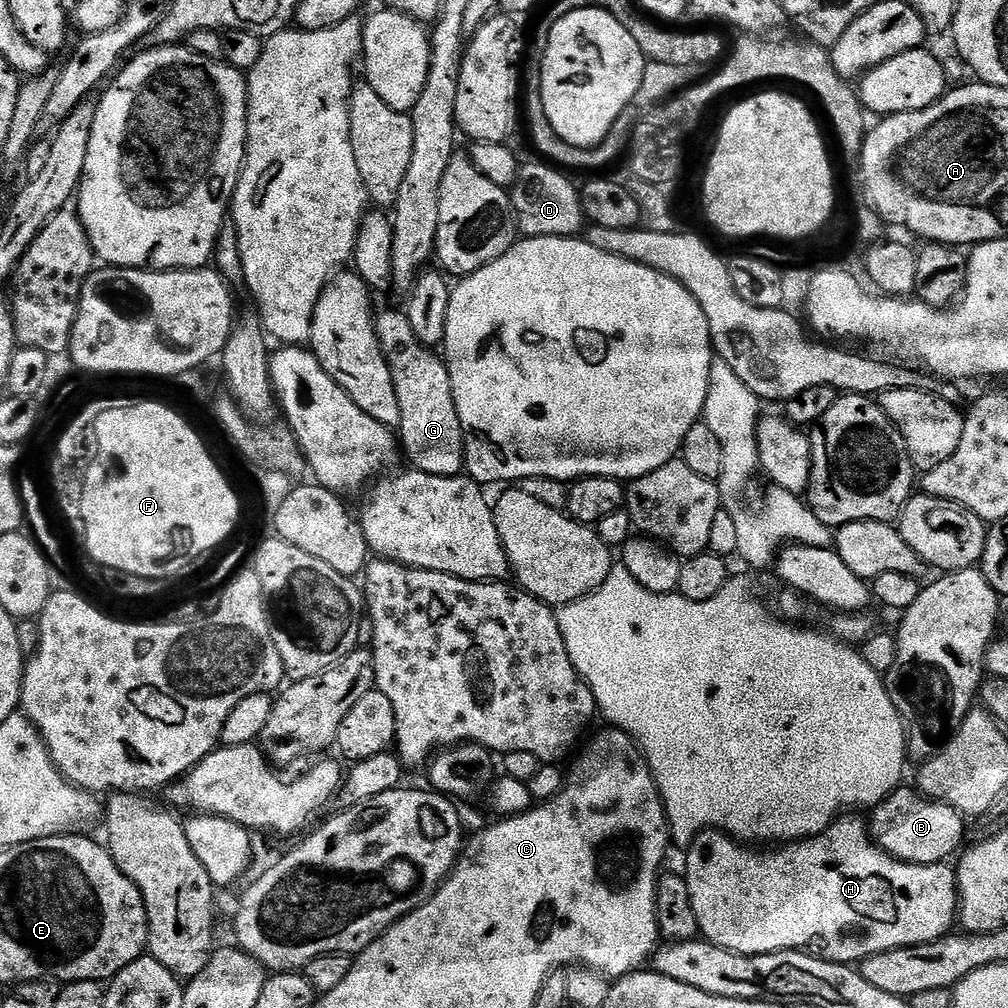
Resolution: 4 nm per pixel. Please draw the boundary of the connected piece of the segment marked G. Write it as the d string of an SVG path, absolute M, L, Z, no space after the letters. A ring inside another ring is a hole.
M403 311L379 313L374 321L386 366L390 366L390 378L394 378L394 394L398 394L398 444L403 455L408 455L415 471L435 476L461 475L465 471L464 435L454 406L448 365L433 349L414 338Z

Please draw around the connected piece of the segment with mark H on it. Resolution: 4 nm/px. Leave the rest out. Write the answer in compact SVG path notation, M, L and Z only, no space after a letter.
M844 814L839 818L832 821L828 825L828 829L824 832L817 832L808 837L807 840L797 840L795 842L785 843L777 852L755 852L755 847L745 846L743 843L737 842L733 837L729 836L726 832L719 830L709 830L707 832L700 832L691 844L687 845L686 852L688 857L684 860L684 869L682 869L682 875L686 883L688 883L688 889L690 890L690 906L694 910L694 914L698 918L698 926L700 927L700 936L705 940L709 940L714 946L722 946L726 950L730 950L734 954L746 954L747 956L757 956L758 954L770 954L771 952L810 952L813 956L821 956L823 960L829 960L835 964L846 964L849 966L859 965L861 960L864 960L867 956L873 956L874 954L882 954L886 950L894 950L895 948L909 948L910 946L918 946L919 944L929 944L935 940L941 940L943 936L949 935L953 931L954 925L958 920L958 893L956 891L956 869L951 863L945 862L942 864L907 864L901 860L895 860L890 854L883 852L879 846L872 843L872 837L868 831L867 823L862 819L859 820L859 815L856 814Z

